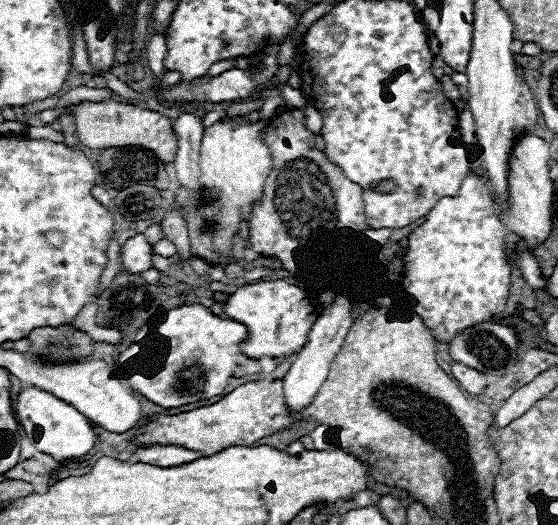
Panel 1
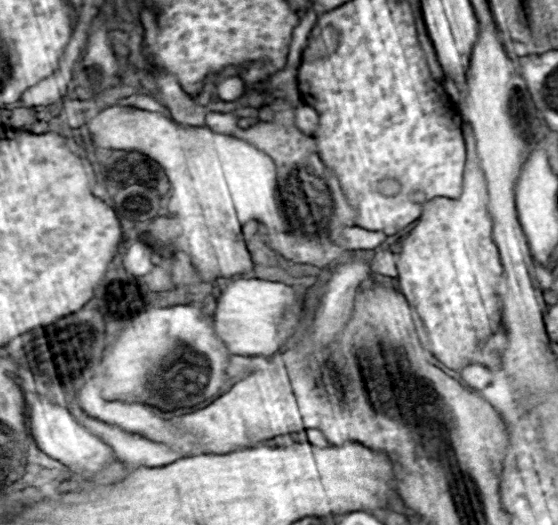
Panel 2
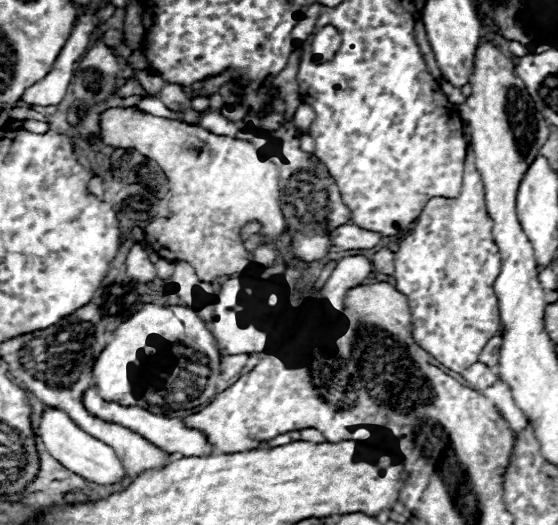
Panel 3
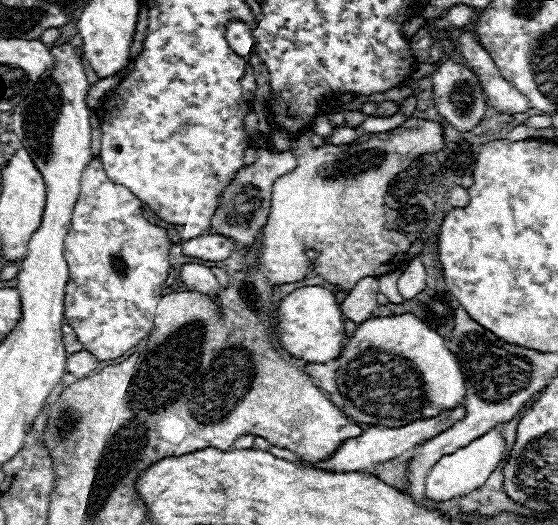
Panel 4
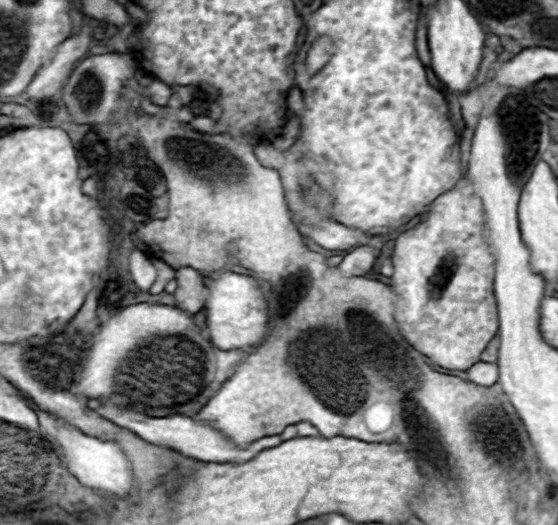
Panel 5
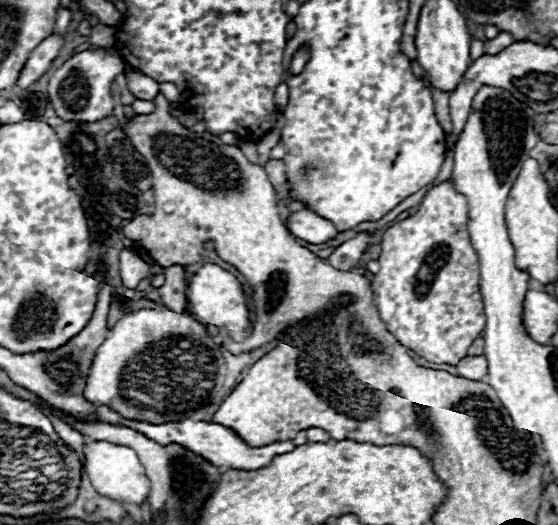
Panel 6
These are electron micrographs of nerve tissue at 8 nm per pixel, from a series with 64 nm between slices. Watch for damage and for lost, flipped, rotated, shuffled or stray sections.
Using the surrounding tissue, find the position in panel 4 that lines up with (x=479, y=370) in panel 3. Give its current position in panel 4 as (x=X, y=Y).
(x=83, y=359)

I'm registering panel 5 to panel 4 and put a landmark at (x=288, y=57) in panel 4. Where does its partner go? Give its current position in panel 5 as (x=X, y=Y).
(x=264, y=46)

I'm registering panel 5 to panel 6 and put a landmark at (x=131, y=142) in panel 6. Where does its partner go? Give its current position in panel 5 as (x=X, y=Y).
(x=144, y=147)

